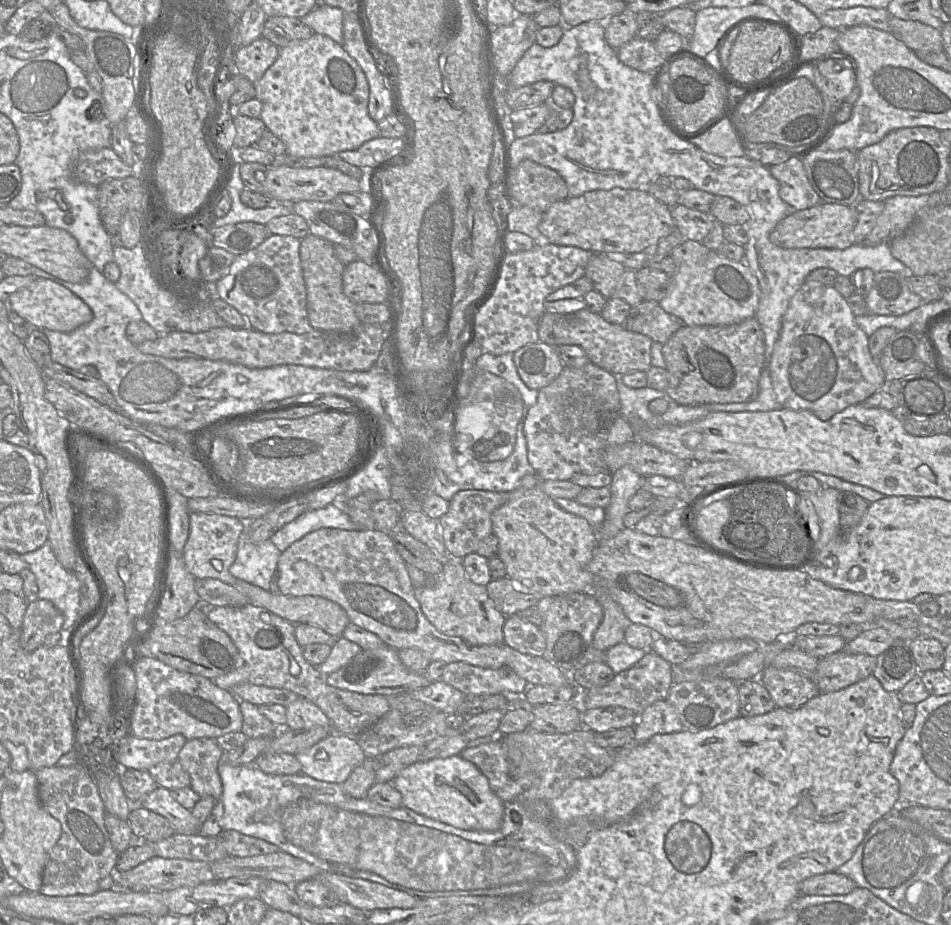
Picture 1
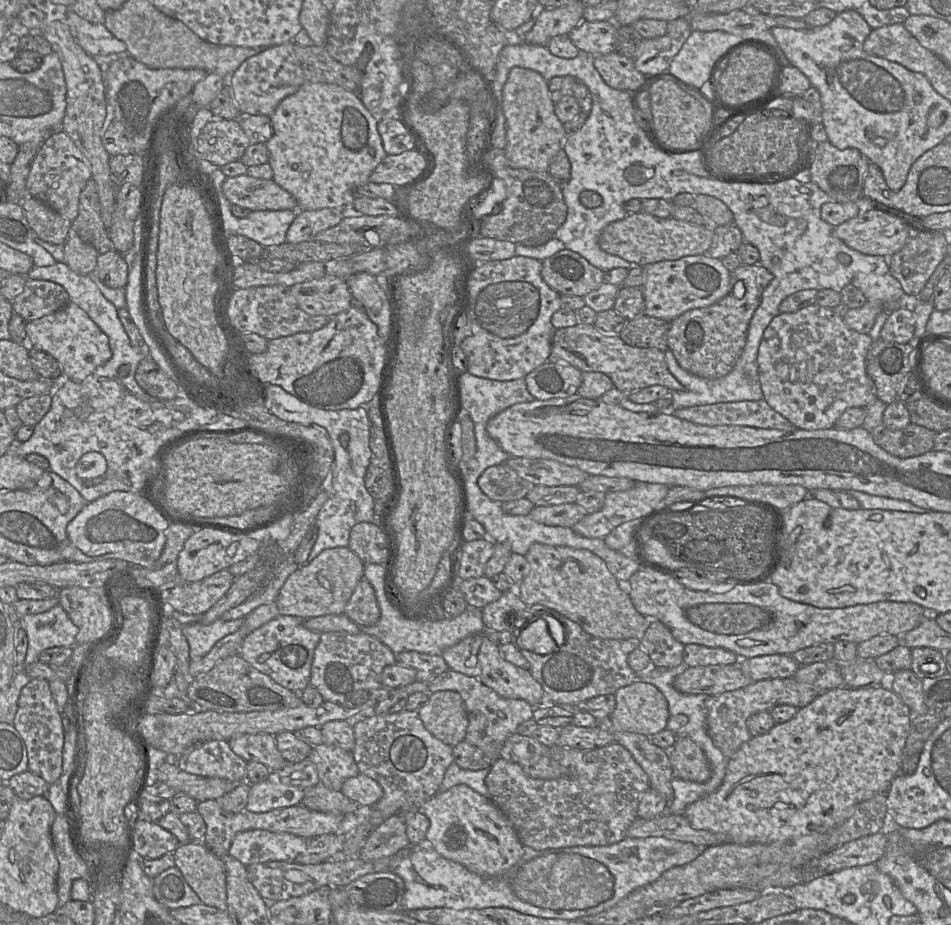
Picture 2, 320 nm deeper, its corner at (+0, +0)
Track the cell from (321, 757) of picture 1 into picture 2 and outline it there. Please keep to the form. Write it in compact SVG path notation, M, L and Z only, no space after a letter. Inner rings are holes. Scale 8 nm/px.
M359 773L343 783L341 793L357 803L360 809L369 810L380 801L383 789L376 781Z

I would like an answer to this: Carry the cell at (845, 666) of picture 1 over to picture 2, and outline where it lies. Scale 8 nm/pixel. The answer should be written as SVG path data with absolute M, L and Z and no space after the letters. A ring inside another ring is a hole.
M789 677L760 680L737 690L708 696L705 701L707 732L714 745L729 758L752 737L747 726L747 719L751 715L760 711L770 711L773 707L783 704L803 708L819 694L820 692L812 685Z

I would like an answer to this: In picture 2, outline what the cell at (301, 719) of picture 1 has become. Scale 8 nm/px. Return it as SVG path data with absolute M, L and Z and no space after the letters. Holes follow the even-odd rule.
M325 742L312 746L308 759L315 765L320 782L334 791L341 792L343 783L360 773L352 753Z

